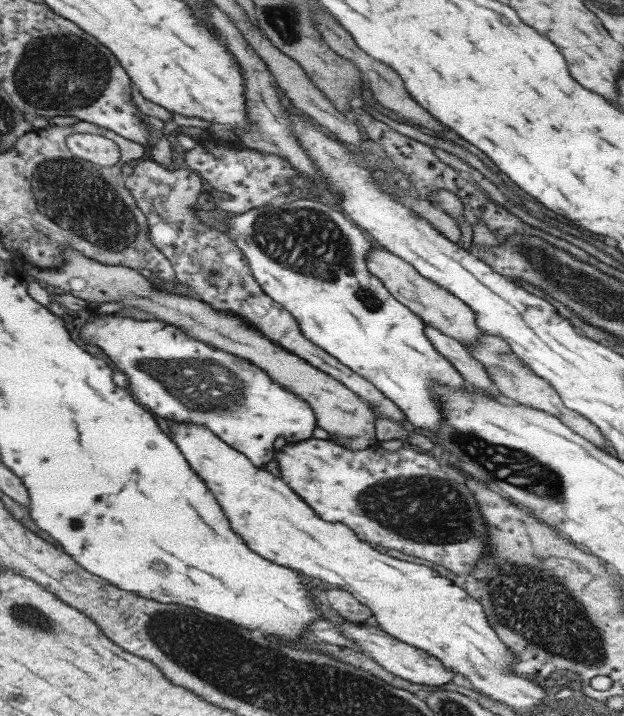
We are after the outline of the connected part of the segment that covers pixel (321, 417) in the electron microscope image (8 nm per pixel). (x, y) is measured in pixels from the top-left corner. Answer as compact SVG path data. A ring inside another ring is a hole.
M67 248L67 250L65 250L65 261L60 268L56 269L39 268L33 263L25 260L18 260L17 262L25 262L25 264L21 264L21 266L27 268L27 275L34 277L38 282L41 281L41 283L47 283L47 285L62 289L73 297L84 300L88 304L91 302L120 302L125 308L142 309L143 312L148 312L152 314L154 318L180 328L180 330L186 332L189 336L201 342L205 342L205 344L210 344L211 346L217 347L219 350L228 351L231 354L235 354L250 361L253 365L262 368L273 379L273 382L280 384L285 390L294 392L303 400L306 400L315 411L318 426L330 434L330 439L333 442L343 443L345 448L350 448L351 450L365 450L378 442L379 438L376 433L376 411L368 401L365 401L359 394L353 392L348 386L345 386L345 383L341 382L339 379L333 378L319 367L312 366L309 362L305 362L301 356L294 355L292 352L285 350L281 345L273 342L273 339L270 339L267 335L263 335L260 330L257 330L242 316L214 309L208 302L201 299L197 300L195 298L187 298L187 296L179 296L179 294L171 294L171 292L163 292L163 290L159 290L159 288L153 286L153 282L147 278L146 272L121 265L101 264L101 262L97 262L97 260L93 260L93 258L83 256L83 254L81 254L79 250L75 250L75 248ZM73 278L83 279L86 282L86 286L80 291L71 290L71 286L69 286L68 283L71 282Z

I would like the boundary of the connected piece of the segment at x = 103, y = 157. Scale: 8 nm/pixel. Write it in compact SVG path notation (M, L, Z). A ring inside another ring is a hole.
M77 133L68 136L68 147L74 155L110 167L121 160L121 150L114 140L97 134Z

